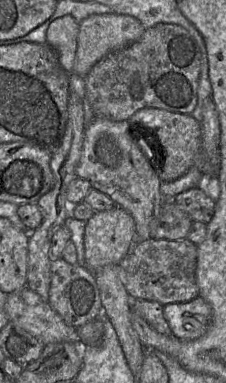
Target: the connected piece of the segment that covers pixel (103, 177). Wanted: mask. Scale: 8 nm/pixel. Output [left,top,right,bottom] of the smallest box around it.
[76,118,161,241]

